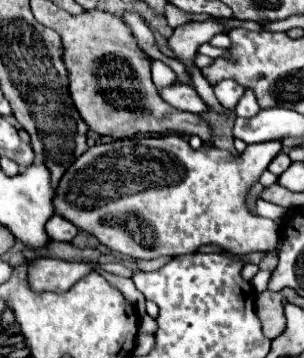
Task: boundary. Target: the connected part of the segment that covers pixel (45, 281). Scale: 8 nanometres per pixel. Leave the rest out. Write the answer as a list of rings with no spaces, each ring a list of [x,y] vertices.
[[[38,258],[30,266],[28,280],[32,284],[32,290],[66,292],[74,282],[78,282],[84,274],[92,271],[92,264],[78,264],[56,258]]]

